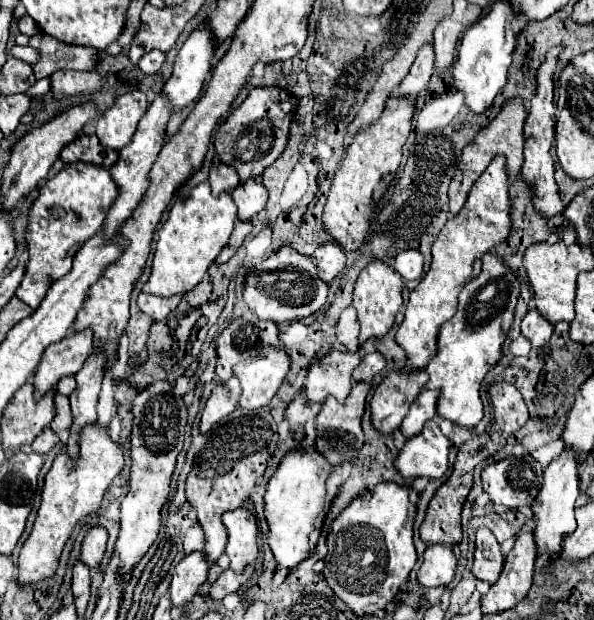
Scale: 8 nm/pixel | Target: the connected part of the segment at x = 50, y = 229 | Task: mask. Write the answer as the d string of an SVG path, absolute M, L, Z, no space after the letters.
M68 163L58 175L40 187L40 197L34 201L30 209L30 223L28 223L28 269L24 281L20 283L16 297L24 301L28 307L36 309L52 281L60 279L72 269L74 255L90 239L104 221L104 215L112 207L118 195L118 187L108 169L96 167L92 163Z

